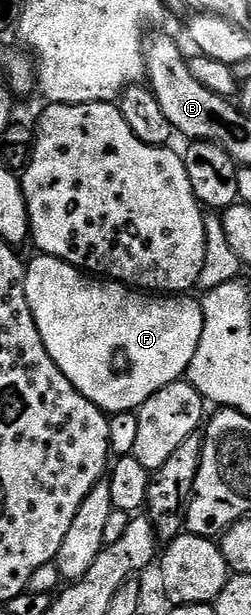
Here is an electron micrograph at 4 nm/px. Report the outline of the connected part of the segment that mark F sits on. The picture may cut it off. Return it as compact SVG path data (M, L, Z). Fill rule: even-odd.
M35 255L25 268L25 299L29 299L29 311L33 311L37 331L41 331L45 351L49 351L65 379L104 413L138 410L161 387L186 374L203 330L203 307L196 298L194 301L191 295L148 295L121 281L88 275L56 257Z

